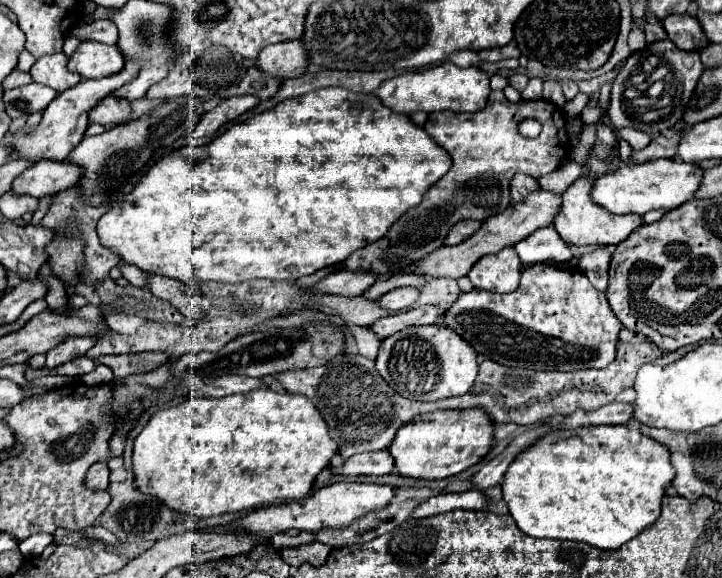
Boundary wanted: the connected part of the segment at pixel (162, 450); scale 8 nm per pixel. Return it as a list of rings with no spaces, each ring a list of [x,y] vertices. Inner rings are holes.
[[[254,389],[248,395],[236,393],[222,399],[190,397],[180,405],[158,409],[150,417],[134,441],[134,475],[142,493],[154,495],[170,509],[194,517],[240,513],[246,509],[296,501],[308,495],[316,475],[330,465],[330,459],[338,451],[338,445],[328,433],[330,429],[320,411],[300,393]]]

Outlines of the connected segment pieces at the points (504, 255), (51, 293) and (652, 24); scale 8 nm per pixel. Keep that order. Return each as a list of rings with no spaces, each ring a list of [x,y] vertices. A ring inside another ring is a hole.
[[[512,247],[496,255],[484,255],[468,273],[476,289],[492,293],[512,293],[518,287],[522,265]]]
[[[46,263],[46,265],[40,267],[38,275],[42,277],[42,281],[48,283],[48,293],[46,293],[46,297],[44,297],[46,303],[48,303],[48,309],[60,313],[60,311],[64,311],[64,309],[68,307],[68,293],[66,293],[64,283],[62,283],[56,275],[52,275],[50,271],[52,271],[50,265]]]
[[[646,21],[646,25],[644,25],[644,35],[646,35],[646,41],[648,41],[648,43],[654,43],[654,41],[658,41],[658,39],[666,39],[664,27],[662,27],[658,21]]]

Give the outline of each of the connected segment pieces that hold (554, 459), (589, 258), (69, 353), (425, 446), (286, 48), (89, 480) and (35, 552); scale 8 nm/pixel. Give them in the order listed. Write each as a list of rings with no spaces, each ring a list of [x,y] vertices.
[[[590,425],[578,429],[554,429],[530,447],[522,449],[510,463],[502,481],[502,499],[518,529],[536,539],[584,541],[604,551],[616,551],[660,517],[664,487],[672,481],[670,453],[664,445],[650,441],[632,425]]]
[[[598,249],[598,251],[582,255],[578,269],[592,281],[592,285],[596,289],[606,293],[606,289],[608,289],[608,265],[610,265],[608,251]]]
[[[72,337],[60,345],[56,345],[48,355],[46,355],[46,369],[56,369],[72,359],[78,359],[86,355],[86,351],[96,343],[94,337]]]
[[[480,409],[464,411],[434,411],[424,413],[404,425],[390,443],[388,453],[394,459],[398,475],[412,479],[446,479],[458,475],[460,471],[476,465],[490,449],[494,441],[492,421],[480,413]]]
[[[300,39],[280,43],[280,45],[268,45],[256,57],[258,71],[282,79],[302,75],[306,71],[306,65],[308,61],[304,57],[304,49],[300,49]]]
[[[94,463],[86,475],[86,485],[90,489],[106,489],[108,487],[108,469],[107,463]]]
[[[34,533],[28,539],[24,539],[18,549],[24,557],[38,557],[52,541],[54,541],[54,537],[50,533]]]

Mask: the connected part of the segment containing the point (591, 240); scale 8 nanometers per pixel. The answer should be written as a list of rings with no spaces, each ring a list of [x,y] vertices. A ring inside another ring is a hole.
[[[588,173],[588,177],[586,175],[580,177],[580,181],[576,181],[576,185],[572,185],[572,189],[568,189],[562,195],[562,205],[560,205],[560,211],[556,213],[556,217],[552,221],[552,227],[558,231],[562,241],[568,243],[568,245],[578,245],[578,247],[584,247],[584,245],[610,245],[610,243],[618,245],[638,225],[642,225],[640,217],[636,217],[632,213],[620,217],[620,215],[608,213],[608,209],[594,203],[592,197],[590,197],[590,189],[594,187],[596,179],[598,179],[598,175]]]

